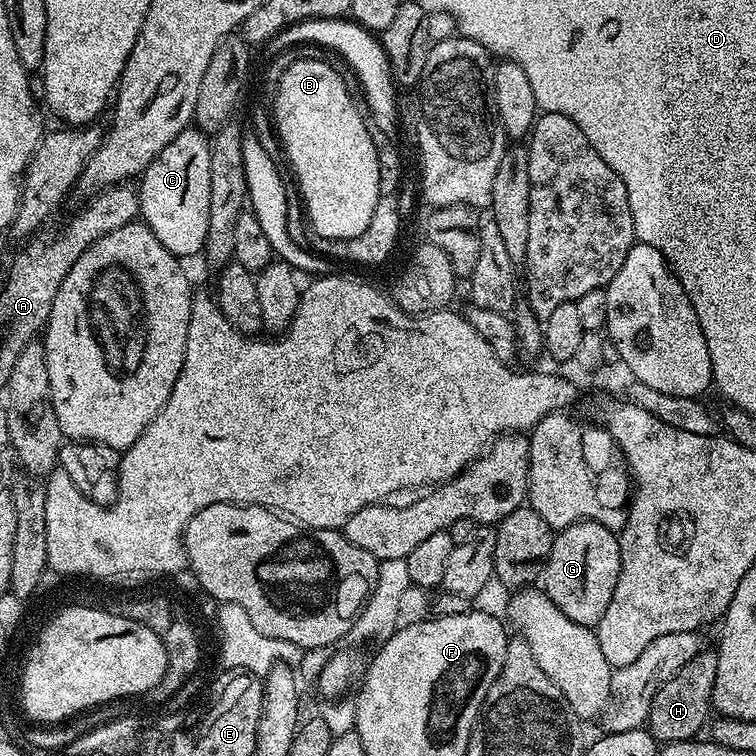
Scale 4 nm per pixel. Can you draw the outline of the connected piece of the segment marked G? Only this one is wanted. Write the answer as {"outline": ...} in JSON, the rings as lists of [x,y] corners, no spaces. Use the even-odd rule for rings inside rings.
{"outline":[[[599,519],[577,520],[576,523],[559,529],[553,535],[548,559],[543,561],[545,596],[570,618],[570,622],[595,629],[614,598],[614,586],[618,586],[620,573],[620,538]]]}

